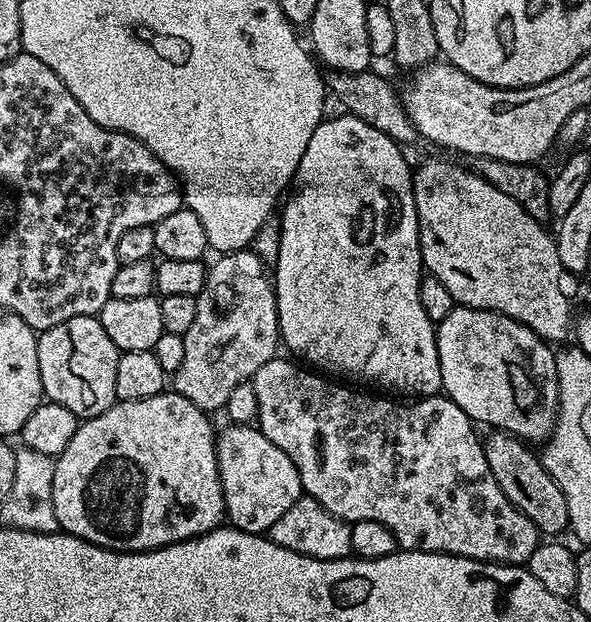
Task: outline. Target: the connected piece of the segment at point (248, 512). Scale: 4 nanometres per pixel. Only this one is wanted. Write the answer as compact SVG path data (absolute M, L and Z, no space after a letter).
M228 426L219 435L216 457L224 491L224 510L231 527L264 534L300 500L302 489L294 462L290 462L290 458L286 458L286 454L282 454L257 427L248 427Z

